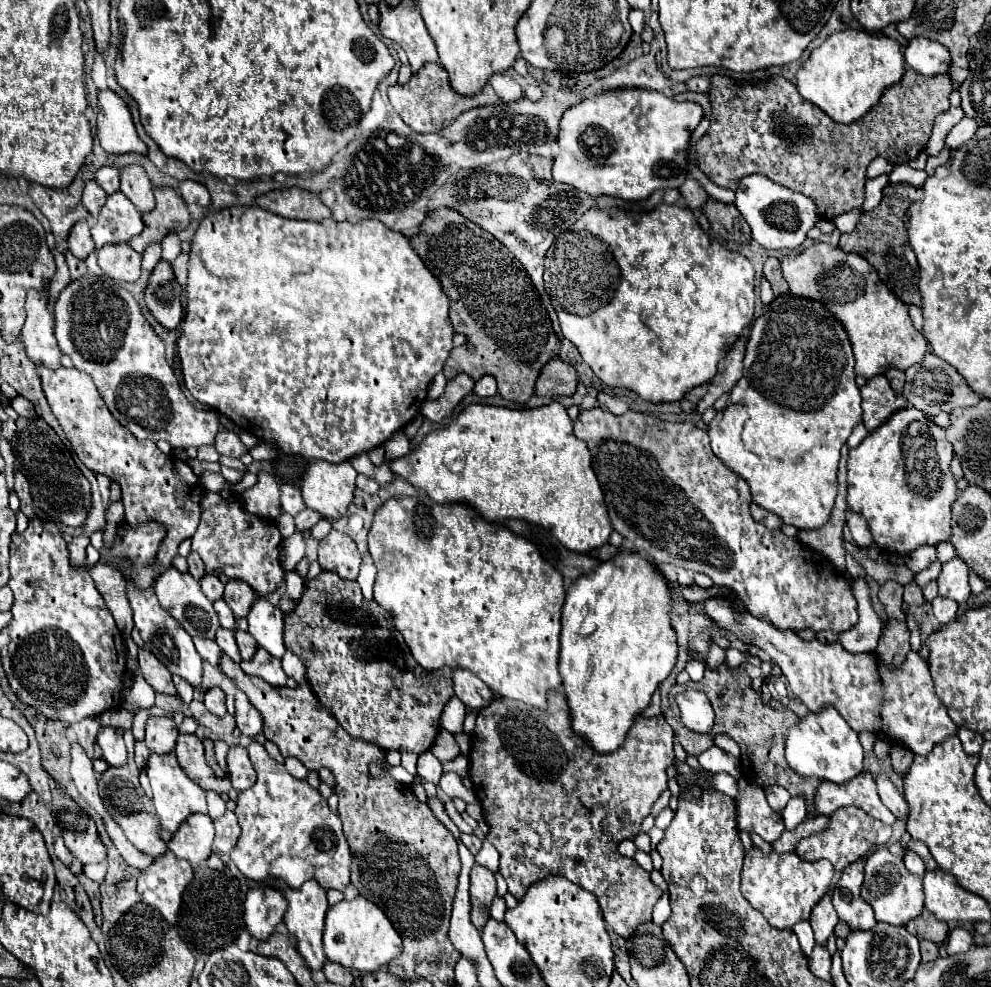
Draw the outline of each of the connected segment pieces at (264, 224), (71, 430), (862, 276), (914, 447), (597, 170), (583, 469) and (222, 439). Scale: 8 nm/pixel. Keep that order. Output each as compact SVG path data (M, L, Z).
M238 205L238 207L226 207L226 209L220 209L220 211L210 211L200 223L198 223L198 229L192 237L192 249L190 249L190 261L188 261L188 283L186 283L186 315L184 315L184 321L182 321L182 331L180 331L180 339L178 339L178 355L180 355L180 363L182 363L182 375L184 375L184 385L186 389L194 395L196 401L200 401L202 405L208 405L208 407L214 407L218 409L220 413L224 413L226 417L230 417L238 427L246 429L248 433L256 435L260 441L264 439L264 443L270 443L272 447L284 451L284 453L290 453L290 455L300 455L300 457L306 457L306 459L324 459L324 461L330 461L330 463L342 463L344 459L350 459L350 457L356 457L360 453L366 453L378 445L382 445L384 441L388 441L396 431L400 431L406 423L410 423L418 413L420 413L420 407L422 403L426 401L426 395L428 395L428 385L432 383L432 379L436 377L436 373L442 371L442 365L444 361L448 359L448 353L452 349L452 337L454 337L454 327L448 319L448 305L450 305L450 299L444 295L444 291L440 291L440 281L436 281L436 277L432 275L432 271L426 267L426 263L418 257L418 253L412 249L410 245L410 239L404 237L402 233L396 233L388 227L384 227L380 221L360 221L360 223L350 223L350 221L342 221L342 223L336 223L334 219L324 219L320 223L314 223L314 221L296 221L296 219L284 219L280 215L274 215L270 211L264 211L262 207L244 207L244 205Z
M38 367L42 381L42 391L48 399L52 413L56 415L60 427L66 433L72 449L78 459L94 473L102 473L122 487L122 503L126 509L126 521L138 525L142 521L160 521L168 525L168 537L158 549L158 561L152 567L120 567L122 575L130 581L136 581L140 589L146 589L152 583L152 577L164 573L172 559L178 555L178 545L184 539L190 539L200 521L200 499L204 497L204 487L194 475L192 467L186 461L176 459L174 455L164 455L154 441L136 439L128 429L124 429L108 411L104 399L100 397L92 377L78 371L76 367L58 367L46 369Z
M814 243L798 255L782 257L780 267L790 293L824 301L824 307L848 329L856 357L856 375L870 379L888 367L906 371L924 359L928 351L926 337L914 329L908 307L878 279L876 269L864 257L826 243Z
M918 409L894 413L880 429L870 433L858 447L850 449L848 459L848 507L860 513L880 549L908 555L920 545L936 545L950 539L950 507L956 501L956 481L950 473L952 445L948 445L942 427L934 425Z
M614 89L604 91L592 99L584 99L570 107L560 121L558 131L558 155L554 157L552 177L558 183L572 185L592 197L610 195L624 201L648 199L656 189L678 189L688 175L686 167L686 145L694 127L702 119L702 107L698 103L676 103L664 93L644 89Z
M558 401L536 409L506 409L472 403L446 427L430 431L412 453L390 461L390 469L424 491L438 505L464 503L490 523L508 517L532 521L552 531L562 545L578 553L602 547L612 533L604 495L590 467L588 447L572 433L572 419Z
M220 431L216 435L216 441L214 441L214 447L220 455L228 455L228 457L240 457L242 453L246 453L248 449L242 445L242 441L238 439L236 433L232 431Z

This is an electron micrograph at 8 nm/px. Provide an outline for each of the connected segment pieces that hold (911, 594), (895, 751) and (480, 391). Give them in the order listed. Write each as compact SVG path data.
M910 581L908 585L904 585L904 603L908 605L924 605L924 597L922 597L922 589L916 585L916 581Z
M892 741L890 743L890 759L892 759L892 767L894 771L898 771L902 777L908 771L908 765L912 765L914 753L910 753L908 749L904 749L904 745L900 741Z
M484 375L482 379L476 381L474 393L476 393L478 397L490 397L490 395L496 395L496 393L498 393L498 391L496 391L496 379L494 379L492 375Z

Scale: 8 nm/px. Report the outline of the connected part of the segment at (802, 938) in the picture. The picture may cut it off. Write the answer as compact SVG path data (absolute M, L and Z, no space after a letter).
M800 921L800 923L796 923L796 925L792 927L792 931L796 933L804 955L810 955L812 949L814 949L814 933L812 933L810 923L808 923L808 921Z

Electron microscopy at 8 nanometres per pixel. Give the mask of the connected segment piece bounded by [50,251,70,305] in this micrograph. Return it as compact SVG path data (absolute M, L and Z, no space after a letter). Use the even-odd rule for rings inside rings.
M54 251L54 259L56 259L56 273L52 277L52 283L50 283L50 301L52 305L56 303L56 297L60 295L60 291L70 283L70 275L68 275L68 265L64 261L64 255Z

